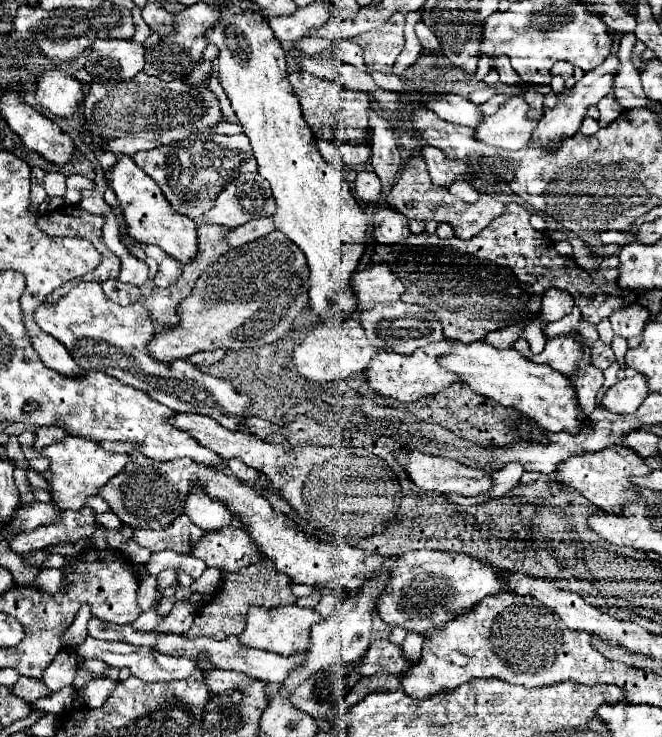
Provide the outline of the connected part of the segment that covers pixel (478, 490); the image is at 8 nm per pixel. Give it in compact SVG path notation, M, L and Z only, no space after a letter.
M403 452L399 454L399 462L407 470L409 478L421 488L421 490L431 490L439 494L461 494L461 496L477 496L477 494L487 494L493 490L493 478L487 476L487 472L479 468L469 468L465 464L459 464L453 458L443 458L443 456L431 456L423 452Z

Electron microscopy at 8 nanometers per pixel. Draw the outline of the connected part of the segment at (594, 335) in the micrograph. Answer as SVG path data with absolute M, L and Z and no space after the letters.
M583 319L579 322L578 333L588 344L593 344L599 339L596 325L585 322Z

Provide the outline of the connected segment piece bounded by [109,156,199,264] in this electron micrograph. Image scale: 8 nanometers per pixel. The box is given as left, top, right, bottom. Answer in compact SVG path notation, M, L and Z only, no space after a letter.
M119 156L119 162L115 164L113 172L109 174L111 188L117 194L121 212L127 222L127 234L135 238L141 244L155 244L163 252L167 252L171 258L179 260L181 264L189 264L199 254L199 242L197 242L197 224L189 218L179 214L171 208L171 204L165 200L159 184L151 180L141 168L133 162L131 156Z

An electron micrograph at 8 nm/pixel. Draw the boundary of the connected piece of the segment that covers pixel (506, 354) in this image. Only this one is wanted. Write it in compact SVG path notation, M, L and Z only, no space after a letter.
M455 344L455 352L443 356L443 368L457 372L463 382L467 382L477 394L483 394L503 406L511 406L517 412L529 416L541 428L549 432L569 432L577 434L589 426L589 418L579 406L575 386L547 364L535 364L533 360L521 356L517 350L495 350L489 344Z

